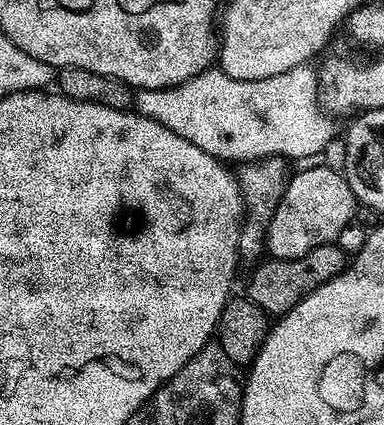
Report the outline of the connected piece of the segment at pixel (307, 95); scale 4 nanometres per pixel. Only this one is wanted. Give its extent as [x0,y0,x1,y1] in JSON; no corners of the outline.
[134,64,338,162]

